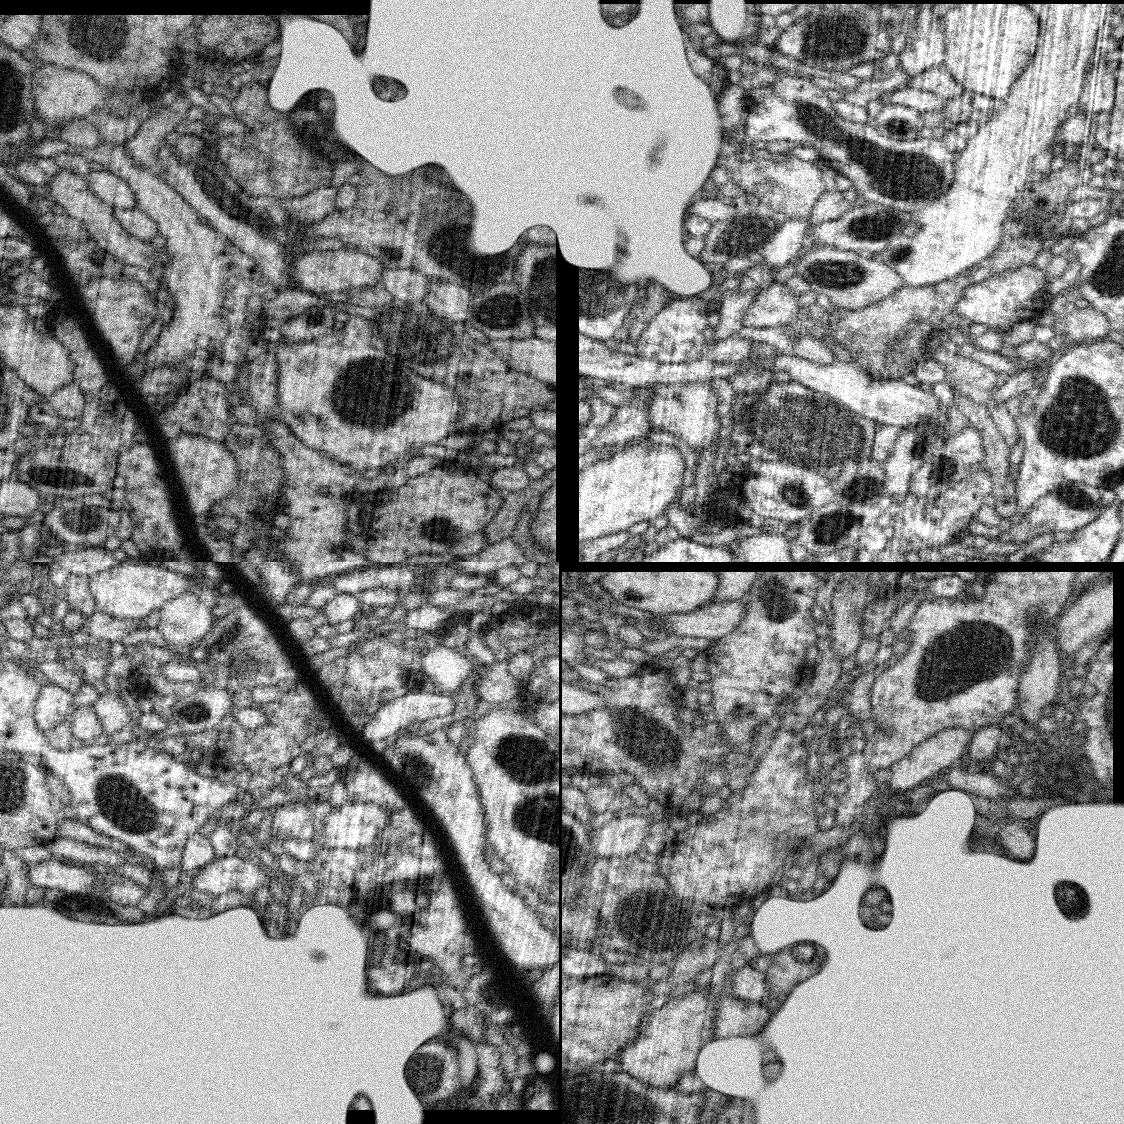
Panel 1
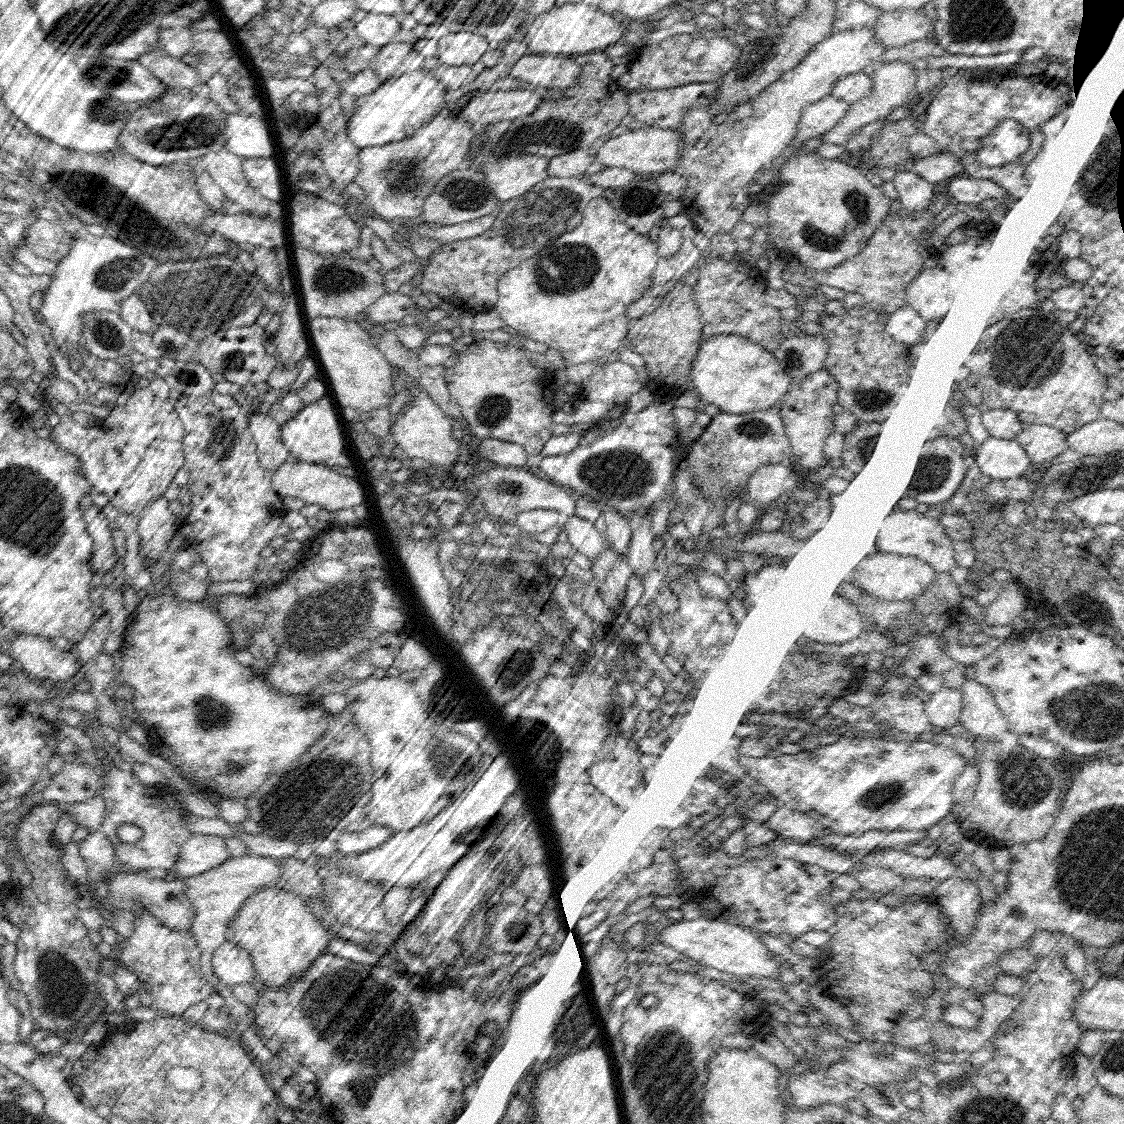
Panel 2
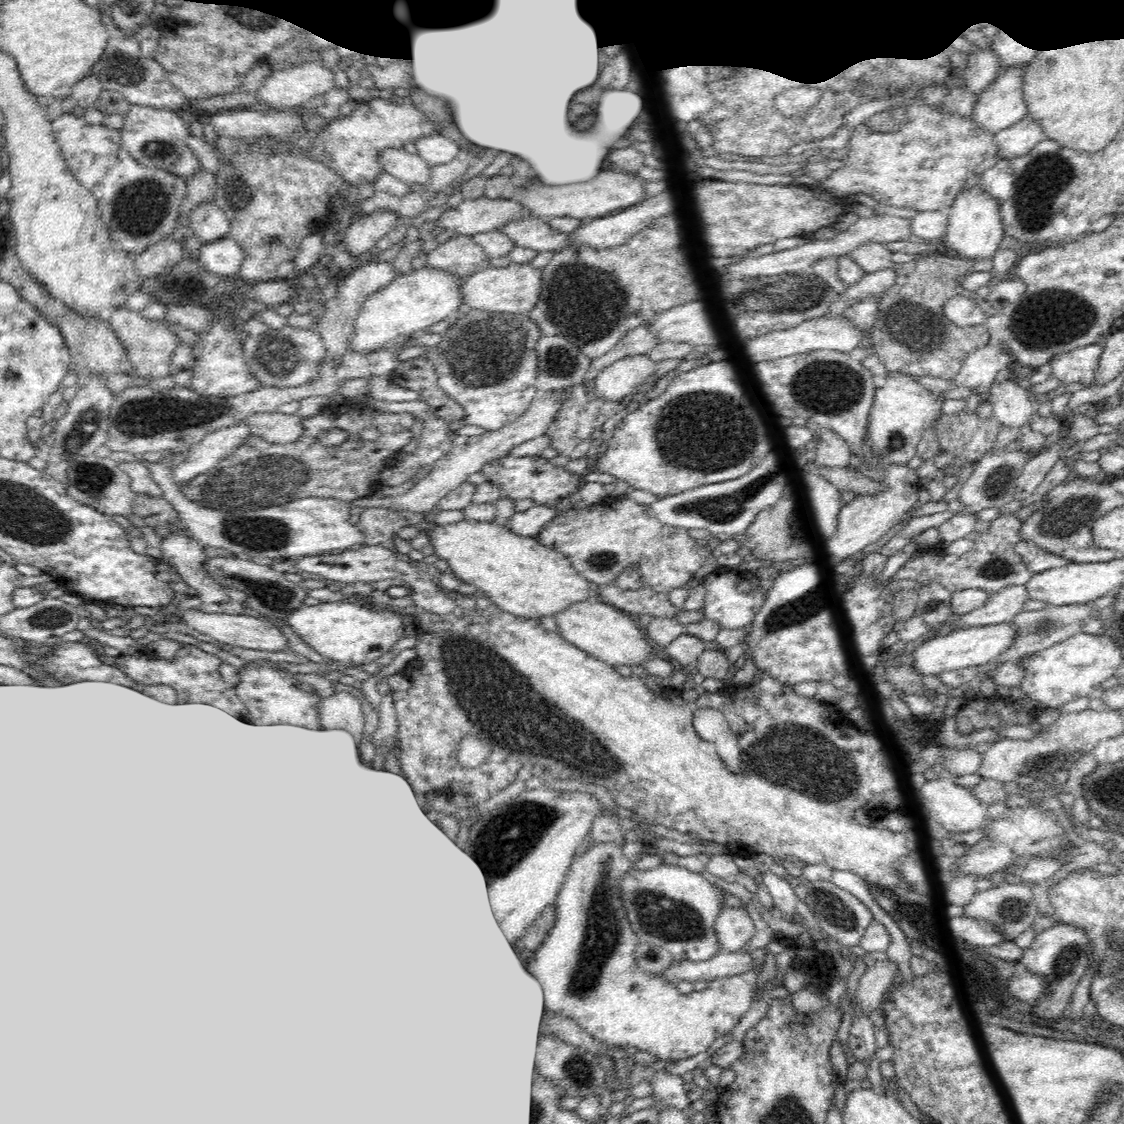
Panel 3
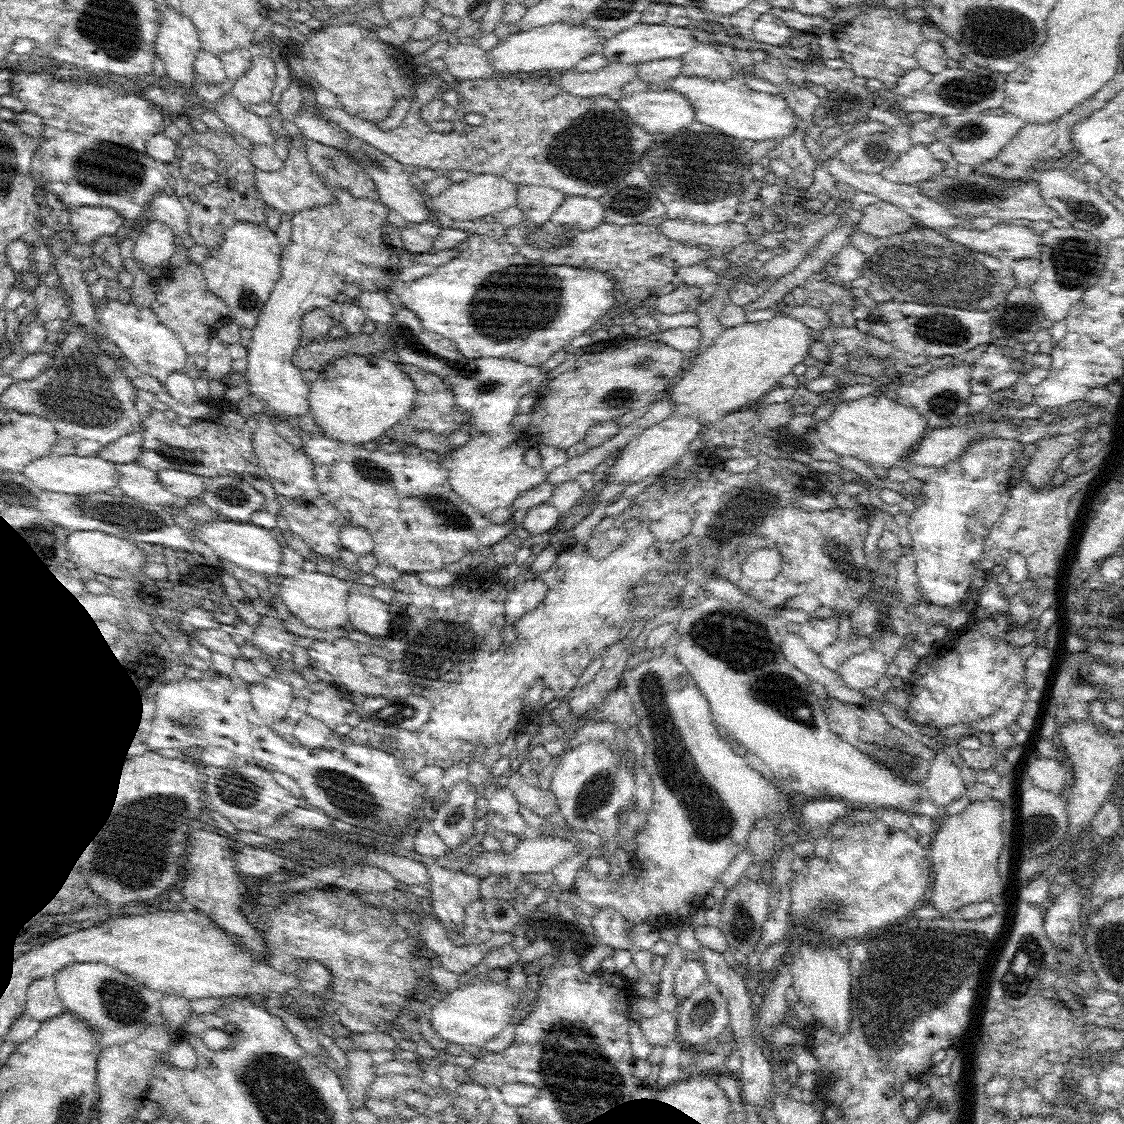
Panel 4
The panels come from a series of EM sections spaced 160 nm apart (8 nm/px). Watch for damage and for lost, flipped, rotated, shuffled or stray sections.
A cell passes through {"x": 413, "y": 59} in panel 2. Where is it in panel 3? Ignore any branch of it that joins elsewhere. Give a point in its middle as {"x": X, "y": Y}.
{"x": 461, "y": 256}

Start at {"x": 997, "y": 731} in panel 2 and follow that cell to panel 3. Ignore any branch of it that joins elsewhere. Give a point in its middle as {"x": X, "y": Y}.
{"x": 951, "y": 804}

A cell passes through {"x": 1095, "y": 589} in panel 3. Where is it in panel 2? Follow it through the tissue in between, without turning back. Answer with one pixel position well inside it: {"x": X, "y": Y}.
{"x": 1104, "y": 438}

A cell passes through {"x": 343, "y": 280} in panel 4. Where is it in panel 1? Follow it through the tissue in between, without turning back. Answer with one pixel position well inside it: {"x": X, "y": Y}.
{"x": 216, "y": 303}

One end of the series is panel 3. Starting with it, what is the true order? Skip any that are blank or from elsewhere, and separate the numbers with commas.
3, 4, 1, 2

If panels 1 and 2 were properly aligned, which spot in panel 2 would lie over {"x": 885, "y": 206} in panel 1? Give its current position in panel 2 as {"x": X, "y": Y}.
{"x": 120, "y": 63}

